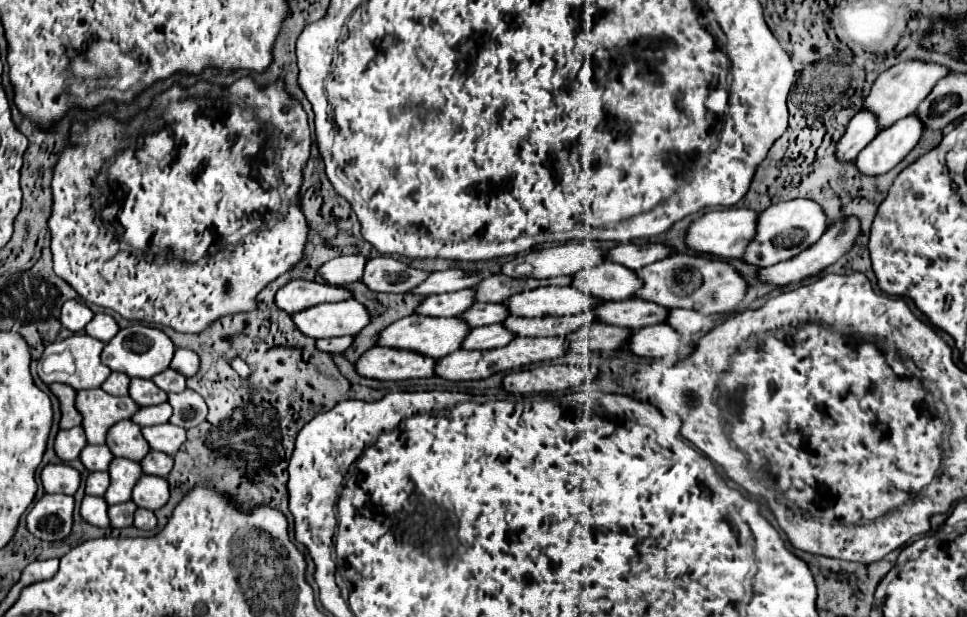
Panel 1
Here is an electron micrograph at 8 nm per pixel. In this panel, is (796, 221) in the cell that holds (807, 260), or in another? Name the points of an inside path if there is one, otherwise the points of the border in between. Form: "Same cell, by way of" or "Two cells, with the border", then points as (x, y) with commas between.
Two cells, with the border (761, 268), (771, 267), (776, 263), (793, 259), (796, 255), (799, 255), (802, 251), (816, 243), (826, 232), (829, 224)

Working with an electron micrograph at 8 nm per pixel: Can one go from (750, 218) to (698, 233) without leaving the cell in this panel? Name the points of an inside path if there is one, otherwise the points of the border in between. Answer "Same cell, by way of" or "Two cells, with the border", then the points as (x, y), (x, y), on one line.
Same cell, by way of (745, 224)

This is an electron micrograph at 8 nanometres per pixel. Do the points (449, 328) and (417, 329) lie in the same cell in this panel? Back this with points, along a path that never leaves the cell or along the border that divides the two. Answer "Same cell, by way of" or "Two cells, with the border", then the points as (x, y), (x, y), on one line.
Same cell, by way of (433, 327)

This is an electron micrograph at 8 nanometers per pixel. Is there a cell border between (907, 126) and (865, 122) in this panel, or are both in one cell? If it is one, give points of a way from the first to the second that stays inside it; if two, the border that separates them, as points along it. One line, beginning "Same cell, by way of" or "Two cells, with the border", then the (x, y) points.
Two cells, with the border (855, 161), (858, 158), (858, 153), (861, 153), (864, 147), (870, 141), (873, 141), (874, 137), (881, 130)

